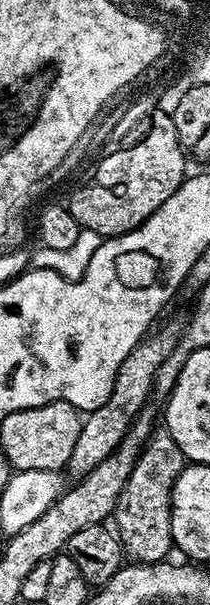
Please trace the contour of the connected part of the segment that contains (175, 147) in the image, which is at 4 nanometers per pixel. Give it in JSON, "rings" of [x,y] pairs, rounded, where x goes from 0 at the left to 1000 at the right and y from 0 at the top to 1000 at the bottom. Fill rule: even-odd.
{"rings":[[[729,182],[714,190],[719,200],[705,218],[652,236],[629,233],[576,241],[567,250],[538,255],[538,260],[514,263],[490,276],[476,276],[467,286],[433,289],[414,299],[386,301],[400,304],[329,329],[314,329],[329,352],[352,359],[352,365],[381,369],[386,377],[448,379],[448,385],[467,385],[486,392],[576,388],[605,382],[681,377],[700,370],[686,367],[743,355],[752,339],[771,339],[771,332],[790,332],[790,326],[810,326],[810,319],[829,319],[829,312],[848,312],[848,306],[876,301],[886,294],[886,281],[876,283],[886,245],[848,233],[848,213],[829,213],[814,188],[795,182]]]}

